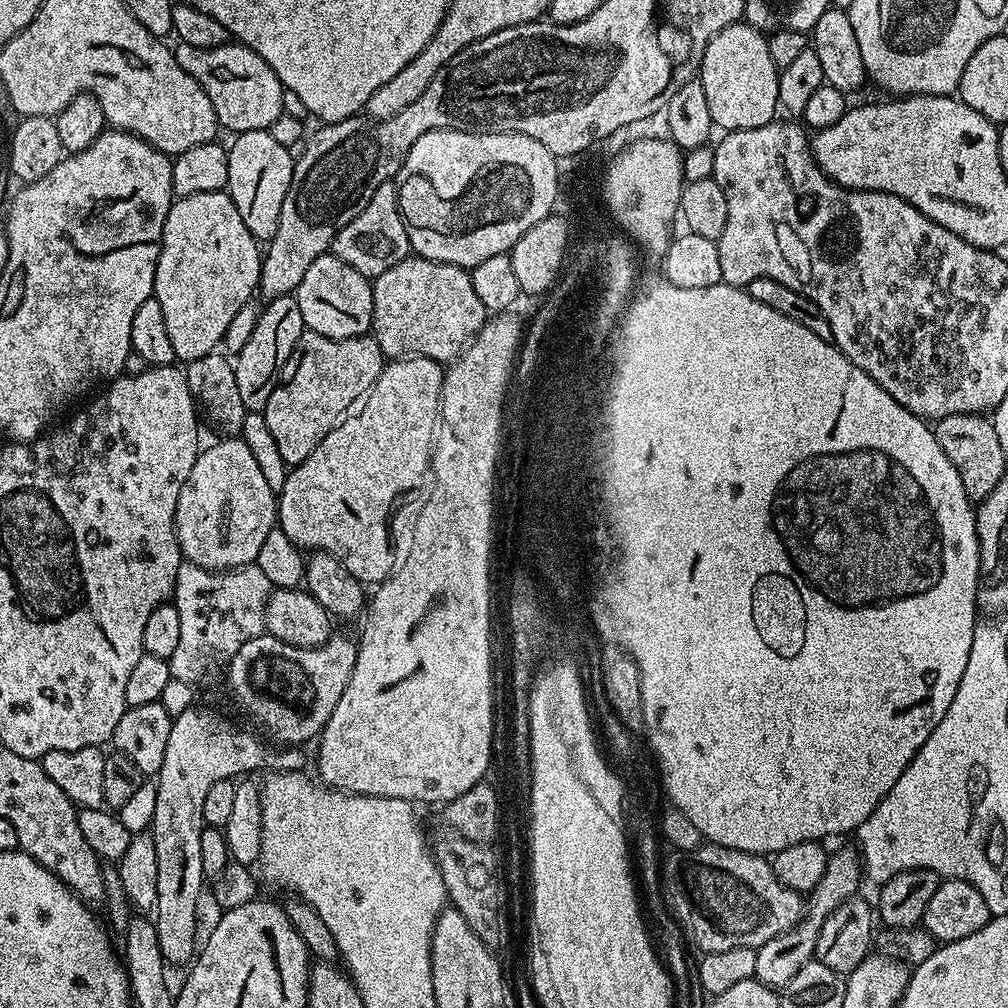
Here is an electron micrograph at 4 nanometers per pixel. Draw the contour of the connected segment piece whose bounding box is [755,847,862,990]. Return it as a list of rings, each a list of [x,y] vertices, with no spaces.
[[[855,847],[840,848],[833,851],[828,858],[826,874],[822,874],[822,882],[814,886],[812,892],[806,896],[806,911],[800,921],[792,927],[789,932],[779,932],[770,942],[766,942],[761,948],[756,949],[756,974],[755,979],[761,980],[773,990],[779,990],[806,966],[806,962],[816,955],[816,943],[818,934],[826,922],[826,918],[842,902],[851,900],[853,896],[861,891],[862,861],[859,851]]]

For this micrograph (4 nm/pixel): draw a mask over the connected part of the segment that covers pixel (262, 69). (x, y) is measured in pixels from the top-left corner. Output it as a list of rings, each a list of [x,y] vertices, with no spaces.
[[[229,42],[217,48],[199,48],[189,44],[177,43],[174,51],[178,66],[190,74],[206,90],[206,98],[210,98],[210,106],[214,106],[216,123],[221,129],[229,128],[232,134],[249,132],[250,130],[266,130],[285,111],[284,96],[286,89],[280,79],[274,74],[274,70],[255,50],[243,42]]]

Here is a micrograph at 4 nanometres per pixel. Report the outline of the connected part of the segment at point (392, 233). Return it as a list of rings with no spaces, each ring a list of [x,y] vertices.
[[[389,182],[374,190],[370,202],[366,202],[366,210],[362,210],[358,218],[350,218],[346,226],[338,229],[336,237],[332,240],[330,252],[342,262],[346,262],[346,266],[354,266],[358,274],[369,278],[386,274],[390,266],[398,266],[398,262],[408,259],[410,245],[404,219],[400,213],[400,199],[395,183]]]

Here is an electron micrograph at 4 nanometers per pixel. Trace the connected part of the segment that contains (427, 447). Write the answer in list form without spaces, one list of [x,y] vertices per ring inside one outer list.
[[[406,356],[403,358],[392,358],[385,363],[384,369],[380,371],[380,377],[376,379],[376,384],[366,399],[359,405],[360,413],[357,416],[348,414],[343,417],[331,430],[314,446],[310,458],[306,458],[301,464],[295,465],[292,472],[284,480],[284,485],[278,488],[278,527],[294,542],[297,548],[301,550],[319,550],[329,552],[335,560],[340,561],[340,565],[354,578],[358,578],[361,584],[365,586],[379,585],[381,580],[388,577],[394,568],[392,563],[392,546],[388,534],[388,514],[392,508],[392,503],[396,498],[408,492],[411,488],[416,488],[420,483],[425,483],[426,477],[430,472],[430,461],[432,459],[432,446],[434,437],[438,431],[438,417],[440,414],[440,387],[444,381],[445,369],[441,361],[431,360],[425,356]]]

